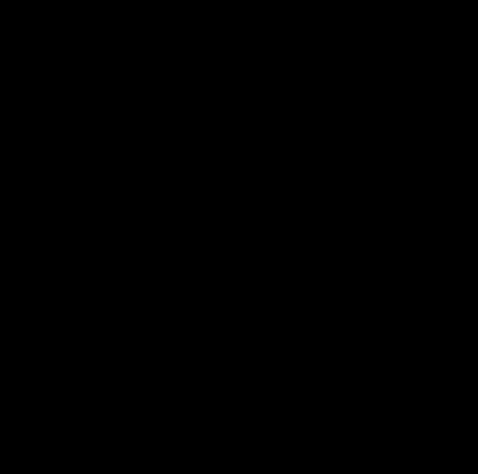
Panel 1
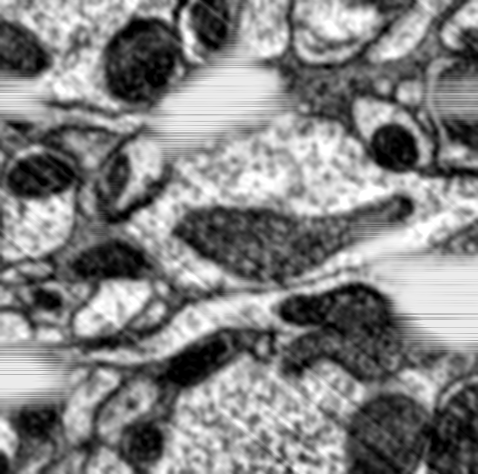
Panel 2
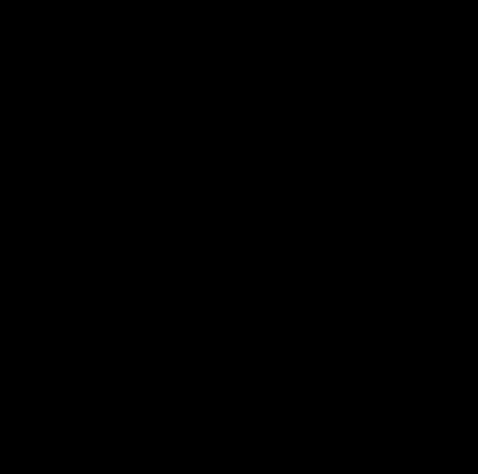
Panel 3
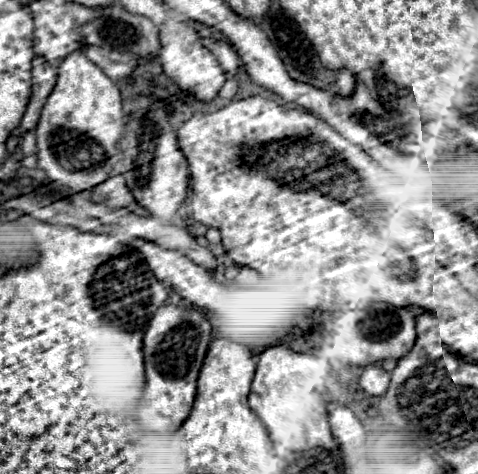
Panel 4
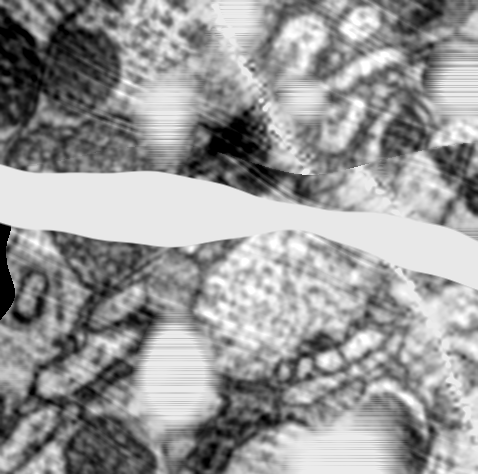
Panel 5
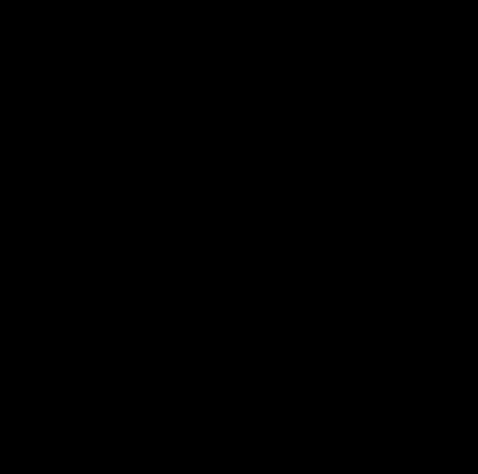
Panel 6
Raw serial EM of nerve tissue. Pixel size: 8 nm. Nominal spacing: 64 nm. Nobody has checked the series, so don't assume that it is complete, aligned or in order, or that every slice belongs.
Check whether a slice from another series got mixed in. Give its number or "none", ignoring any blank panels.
none

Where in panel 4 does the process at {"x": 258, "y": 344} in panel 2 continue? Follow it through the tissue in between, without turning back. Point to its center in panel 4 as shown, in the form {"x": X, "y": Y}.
{"x": 345, "y": 81}

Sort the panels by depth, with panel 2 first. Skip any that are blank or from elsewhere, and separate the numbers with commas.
2, 4, 5

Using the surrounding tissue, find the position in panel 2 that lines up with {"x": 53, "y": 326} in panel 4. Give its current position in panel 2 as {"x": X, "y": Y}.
{"x": 89, "y": 3}

